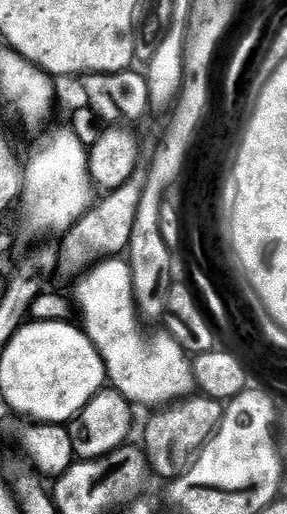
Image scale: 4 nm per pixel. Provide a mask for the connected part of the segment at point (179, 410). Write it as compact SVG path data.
M193 394L161 407L148 420L144 428L142 451L148 458L148 467L171 482L181 476L195 462L201 450L212 439L224 417L225 405L219 400L203 394Z

